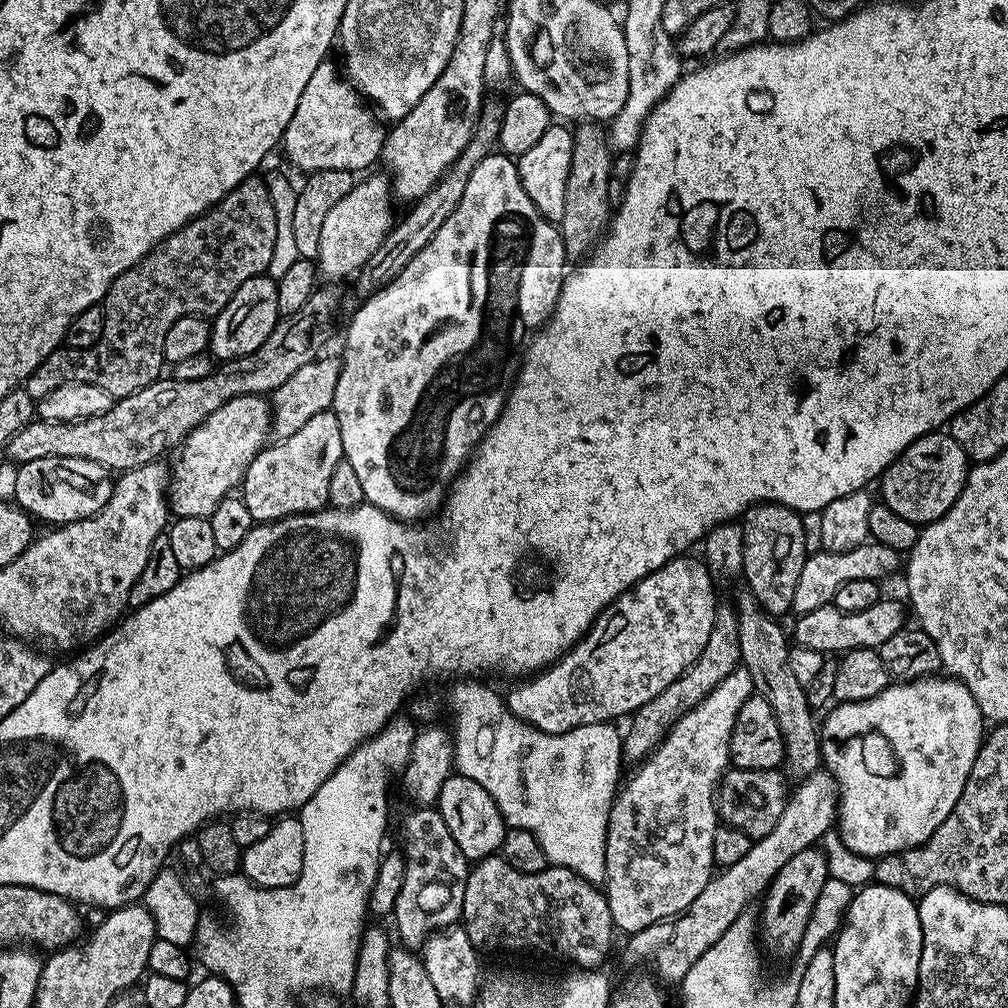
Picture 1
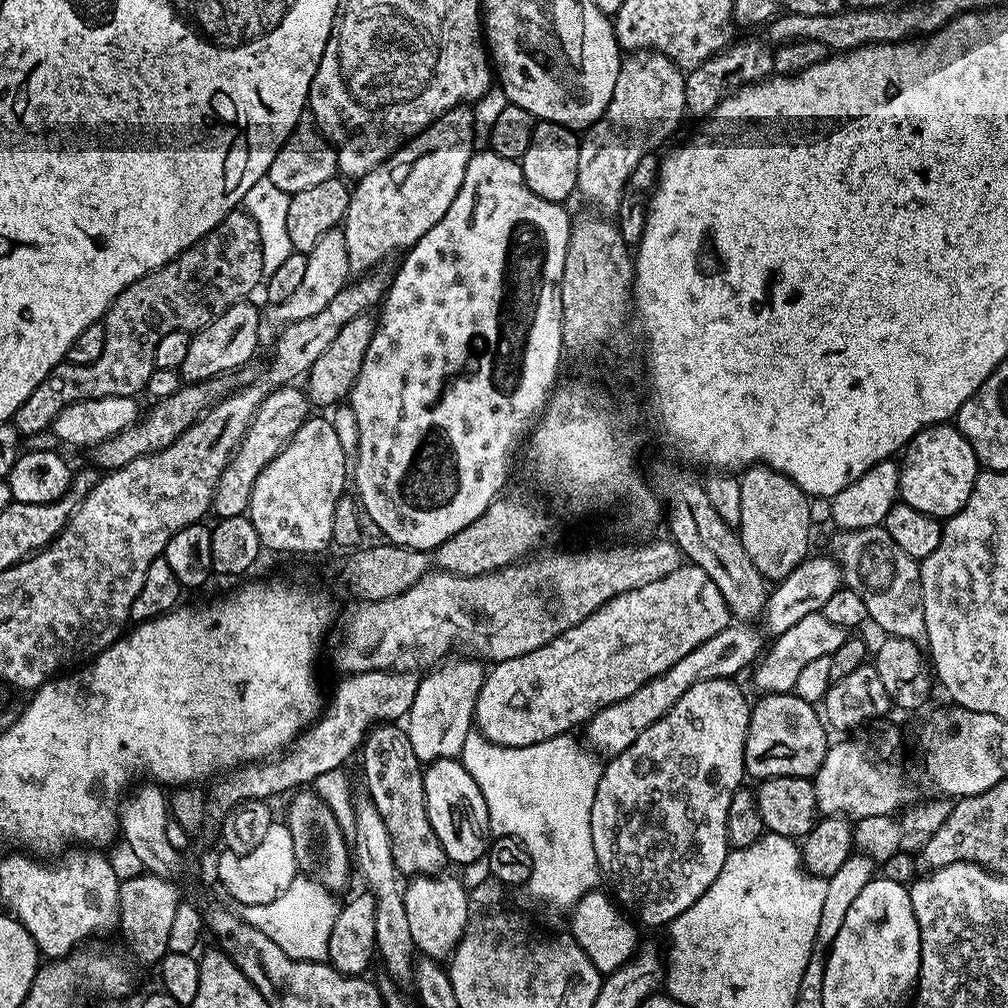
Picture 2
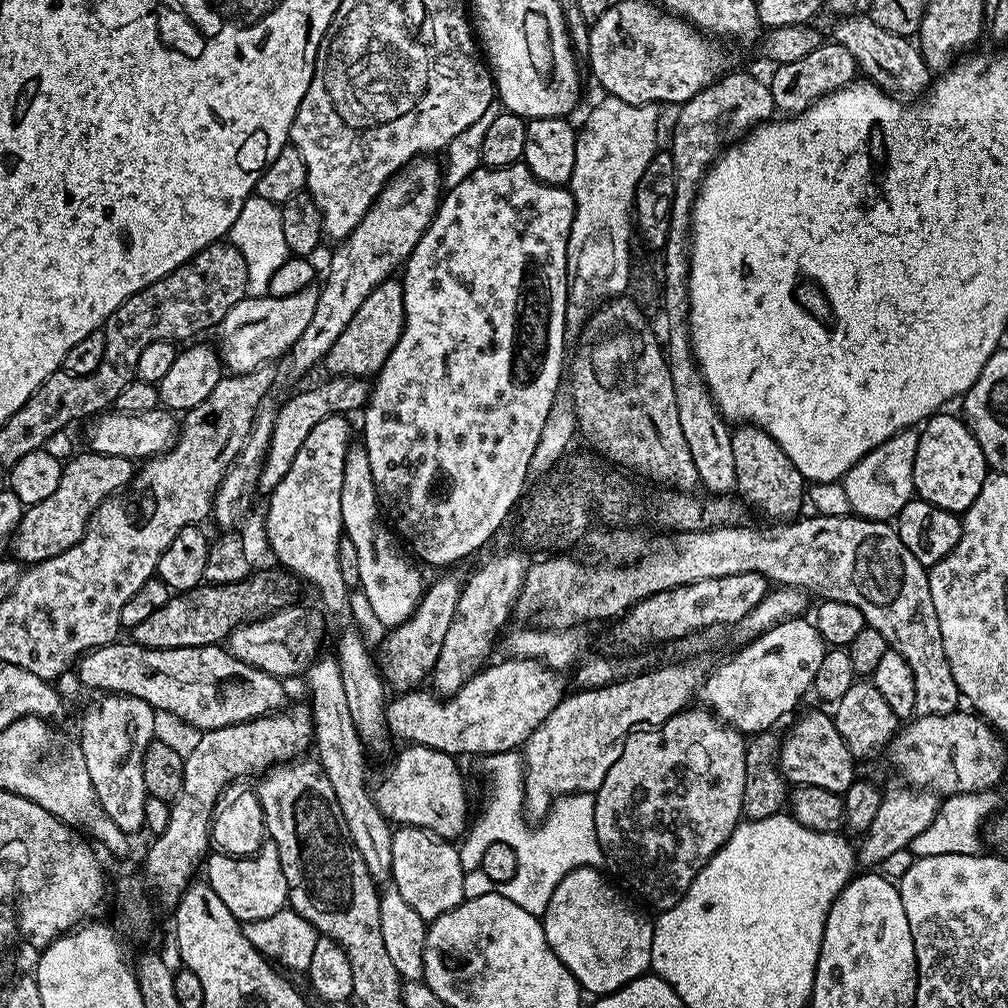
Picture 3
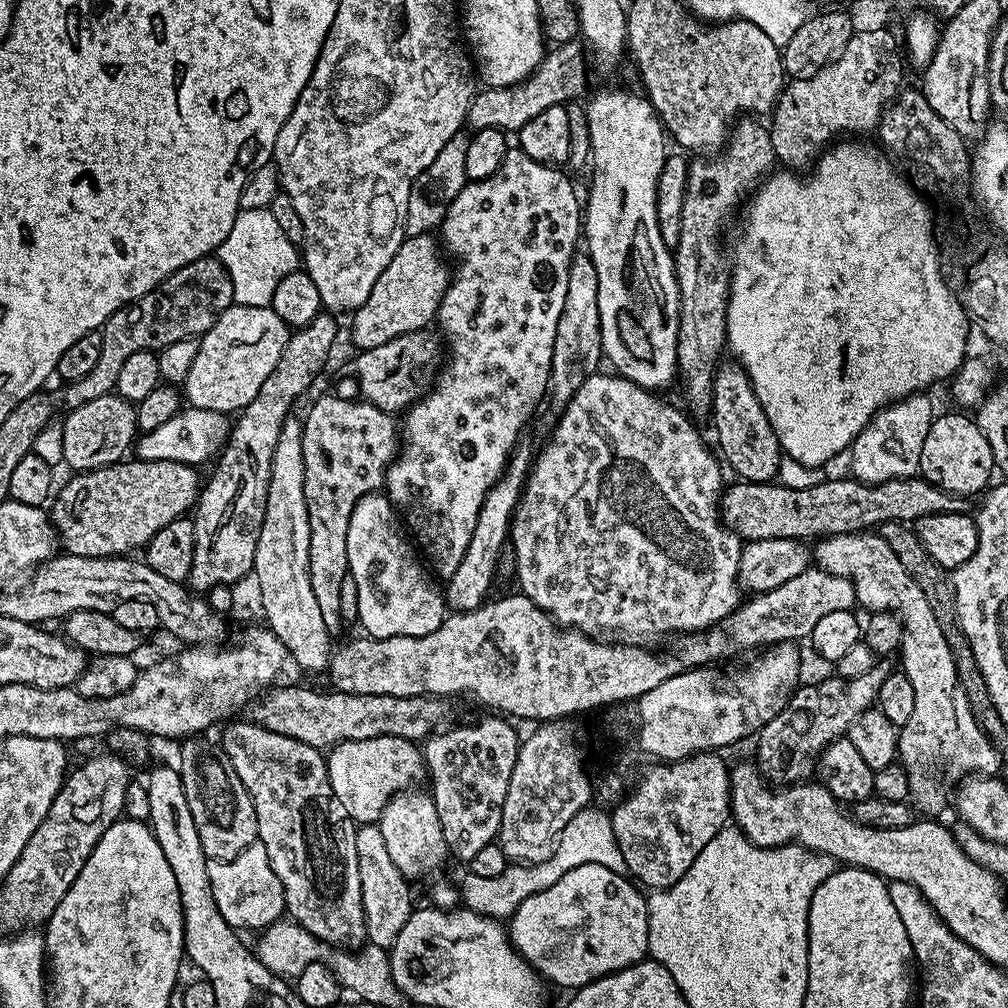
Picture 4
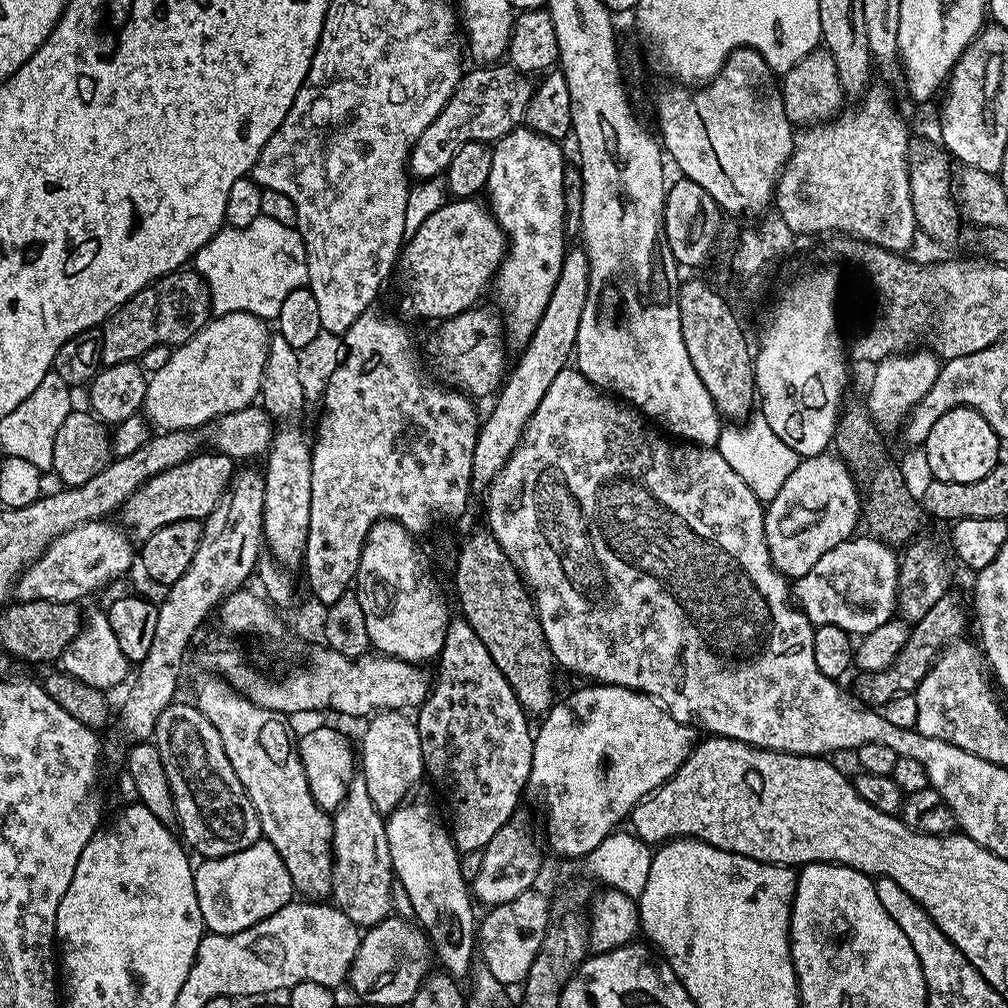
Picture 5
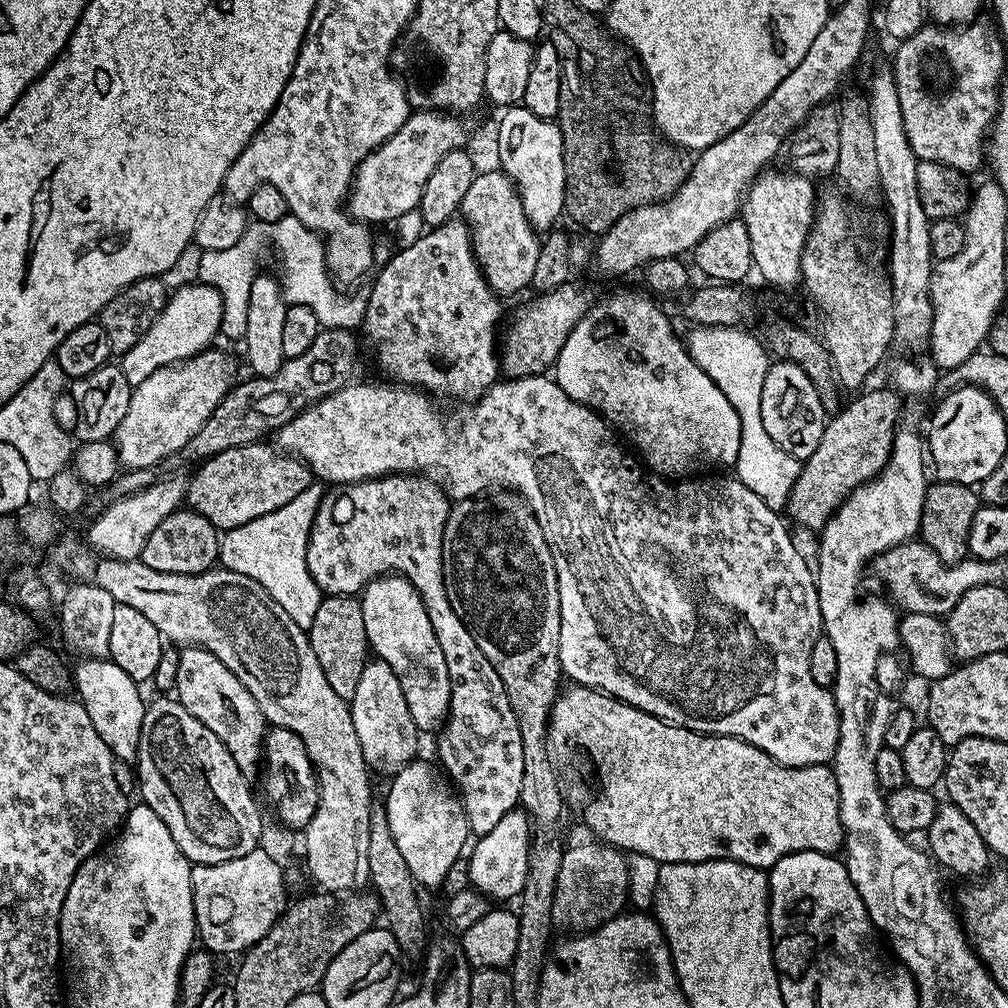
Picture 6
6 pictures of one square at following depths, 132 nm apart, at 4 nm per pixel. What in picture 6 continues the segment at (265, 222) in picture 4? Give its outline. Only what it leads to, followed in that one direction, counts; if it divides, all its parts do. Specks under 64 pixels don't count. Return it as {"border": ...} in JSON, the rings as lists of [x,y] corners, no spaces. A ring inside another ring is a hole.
{"border":[[[294,215],[283,216],[273,224],[253,223],[245,232],[244,237],[234,246],[226,250],[201,251],[200,261],[196,264],[196,272],[199,283],[218,290],[222,298],[222,322],[220,323],[219,335],[229,336],[236,342],[243,341],[246,334],[246,306],[250,298],[250,286],[252,278],[257,271],[256,259],[264,248],[264,240],[272,243],[280,264],[284,267],[282,275],[282,287],[284,300],[289,304],[301,304],[310,306],[314,310],[314,318],[324,328],[346,328],[356,330],[364,323],[367,299],[360,296],[340,296],[341,289],[337,287],[328,273],[328,267],[324,261],[324,241],[314,230],[302,226]]]}

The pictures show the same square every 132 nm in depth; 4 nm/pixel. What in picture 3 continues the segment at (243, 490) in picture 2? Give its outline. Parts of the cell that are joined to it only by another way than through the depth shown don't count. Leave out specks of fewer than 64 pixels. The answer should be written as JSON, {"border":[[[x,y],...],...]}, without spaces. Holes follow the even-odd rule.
{"border":[[[332,376],[327,379],[321,384],[314,385],[313,388],[304,388],[301,392],[294,393],[284,405],[276,408],[274,432],[270,434],[269,446],[264,454],[264,465],[256,483],[257,489],[261,493],[271,494],[278,486],[278,482],[282,482],[282,478],[286,478],[298,450],[302,450],[302,442],[306,442],[310,430],[314,430],[314,426],[318,426],[318,422],[322,422],[322,418],[349,414],[348,412],[357,411],[356,413],[359,413],[367,405],[370,384],[365,377]]]}

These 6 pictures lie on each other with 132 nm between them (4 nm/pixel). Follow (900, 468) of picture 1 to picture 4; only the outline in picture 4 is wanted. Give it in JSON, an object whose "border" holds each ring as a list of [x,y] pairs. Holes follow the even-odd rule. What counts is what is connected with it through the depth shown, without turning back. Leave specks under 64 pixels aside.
{"border":[[[956,412],[933,419],[926,442],[922,442],[919,475],[950,494],[972,498],[975,492],[983,493],[989,487],[988,479],[994,476],[991,448],[975,419]]]}

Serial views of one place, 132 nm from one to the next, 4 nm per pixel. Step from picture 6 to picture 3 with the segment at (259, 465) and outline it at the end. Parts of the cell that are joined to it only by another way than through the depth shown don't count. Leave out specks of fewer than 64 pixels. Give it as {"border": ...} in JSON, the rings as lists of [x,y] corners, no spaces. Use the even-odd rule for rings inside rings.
{"border":[[[77,451],[63,465],[60,485],[58,490],[54,490],[54,494],[50,494],[50,498],[42,498],[42,502],[25,507],[24,516],[10,541],[11,555],[21,565],[41,564],[46,558],[54,558],[70,550],[70,546],[74,546],[84,537],[84,530],[88,527],[88,519],[92,517],[93,510],[107,496],[128,487],[129,482],[132,481],[133,461],[126,458],[114,458],[114,454],[83,451]]]}

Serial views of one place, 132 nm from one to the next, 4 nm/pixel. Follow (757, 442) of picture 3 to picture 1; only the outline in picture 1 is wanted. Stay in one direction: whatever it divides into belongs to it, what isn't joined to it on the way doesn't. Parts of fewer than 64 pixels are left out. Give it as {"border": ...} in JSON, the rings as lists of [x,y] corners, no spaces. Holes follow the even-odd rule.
{"border":[[[781,504],[752,505],[742,517],[744,526],[744,570],[747,591],[766,610],[777,618],[792,612],[794,589],[802,574],[804,559],[810,554],[808,536],[804,533],[805,517],[793,508]]]}

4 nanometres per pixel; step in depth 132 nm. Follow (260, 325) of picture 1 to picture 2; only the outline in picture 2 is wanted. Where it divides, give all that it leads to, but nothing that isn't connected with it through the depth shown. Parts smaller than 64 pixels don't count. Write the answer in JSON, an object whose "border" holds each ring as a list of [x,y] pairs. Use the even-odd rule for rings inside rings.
{"border":[[[241,302],[230,306],[230,310],[226,310],[218,318],[214,318],[209,324],[200,329],[199,332],[192,336],[190,342],[190,350],[186,354],[186,359],[182,361],[179,374],[184,384],[197,384],[203,380],[209,380],[215,376],[235,373],[235,368],[240,368],[252,355],[256,352],[256,343],[260,340],[260,316],[262,320],[262,312],[252,305],[252,302]]]}

